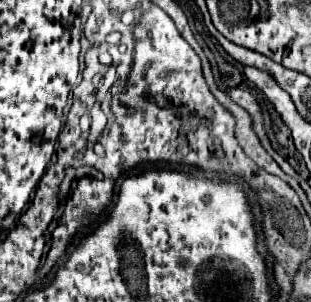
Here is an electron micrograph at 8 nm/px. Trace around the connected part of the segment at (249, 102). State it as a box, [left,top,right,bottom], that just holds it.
[226,88,270,146]

